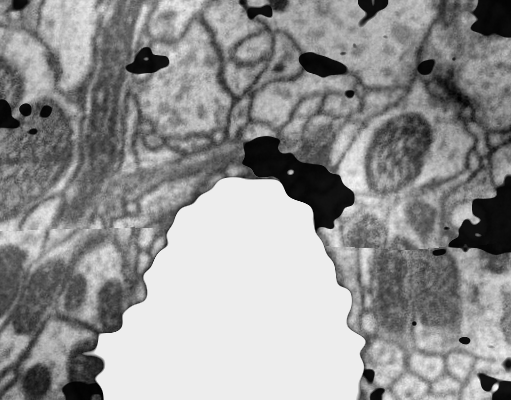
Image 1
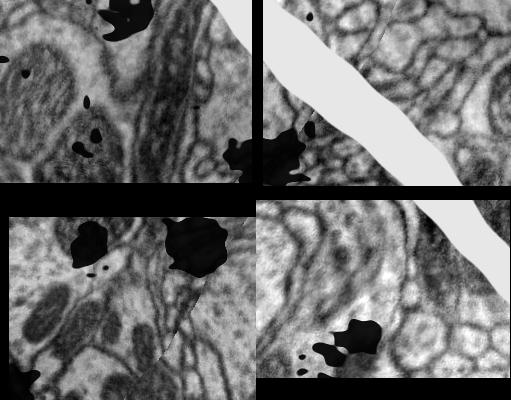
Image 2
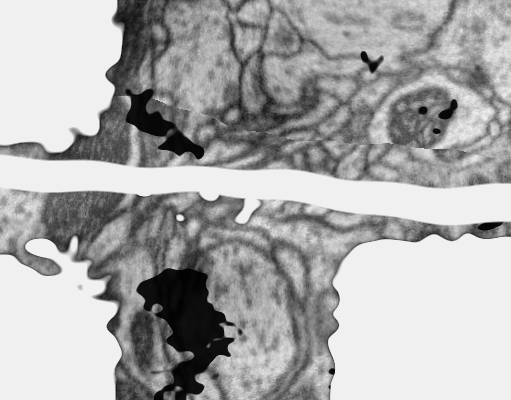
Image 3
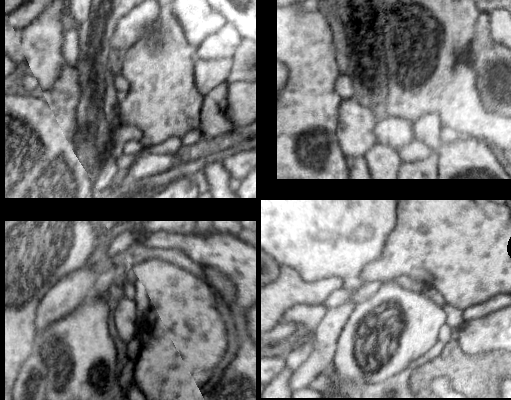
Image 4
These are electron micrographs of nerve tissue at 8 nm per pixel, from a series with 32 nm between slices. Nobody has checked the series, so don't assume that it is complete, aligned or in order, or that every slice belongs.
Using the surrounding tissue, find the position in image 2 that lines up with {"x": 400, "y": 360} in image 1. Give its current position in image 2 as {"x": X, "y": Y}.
{"x": 444, "y": 337}

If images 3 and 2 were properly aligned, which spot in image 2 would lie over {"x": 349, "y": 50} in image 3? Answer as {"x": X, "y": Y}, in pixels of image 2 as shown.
{"x": 472, "y": 9}

